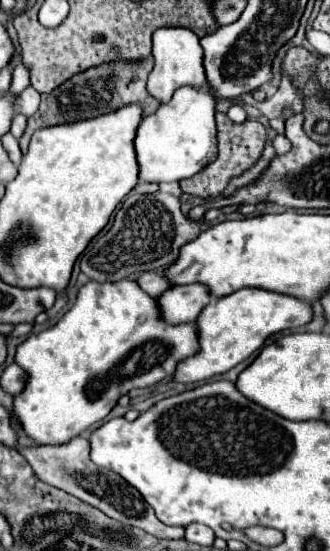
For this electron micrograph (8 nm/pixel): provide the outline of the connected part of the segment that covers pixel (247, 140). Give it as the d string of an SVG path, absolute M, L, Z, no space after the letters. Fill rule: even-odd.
M216 113L216 123L218 123L218 157L216 157L216 161L206 165L194 177L180 181L180 189L184 193L196 195L196 197L202 197L202 199L218 197L232 177L240 175L242 171L246 171L248 167L252 167L256 163L256 159L262 155L262 149L264 149L264 143L266 143L266 129L258 121L246 119L244 123L236 125L226 115Z

